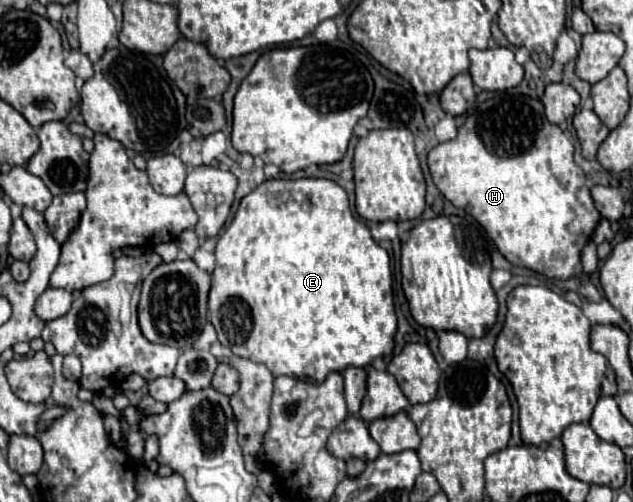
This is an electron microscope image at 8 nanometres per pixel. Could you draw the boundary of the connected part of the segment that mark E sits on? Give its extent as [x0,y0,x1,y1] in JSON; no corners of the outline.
[209,178,397,384]

